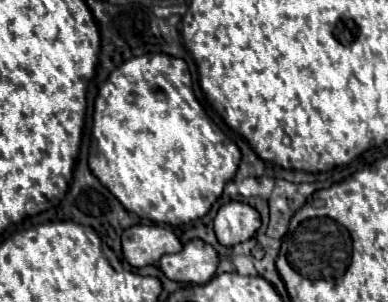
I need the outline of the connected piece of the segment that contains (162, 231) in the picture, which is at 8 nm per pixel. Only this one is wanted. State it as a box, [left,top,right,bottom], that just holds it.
[121,225,183,267]

